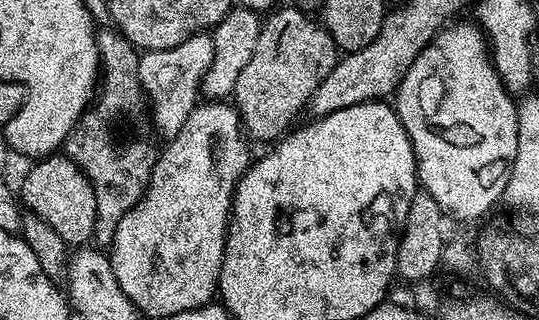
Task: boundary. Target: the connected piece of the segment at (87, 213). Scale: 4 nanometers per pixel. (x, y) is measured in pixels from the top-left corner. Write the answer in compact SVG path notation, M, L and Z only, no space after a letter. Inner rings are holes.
M52 154L32 164L35 165L23 176L23 185L18 185L17 188L22 207L28 212L37 213L49 226L53 226L53 230L61 234L61 238L68 246L86 245L94 235L97 218L97 198L91 185L91 179L65 154Z

